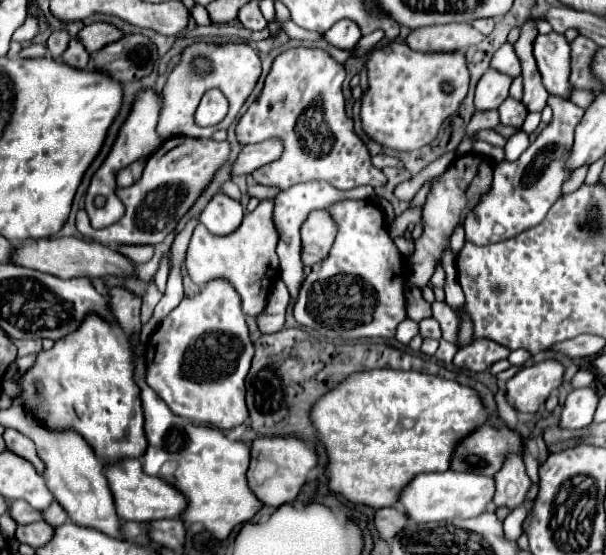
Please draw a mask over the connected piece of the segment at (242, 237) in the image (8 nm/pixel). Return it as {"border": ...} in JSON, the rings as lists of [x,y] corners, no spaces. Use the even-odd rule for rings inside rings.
{"border":[[[263,199],[253,213],[247,213],[243,217],[243,223],[239,229],[235,229],[229,235],[211,235],[205,225],[197,225],[187,249],[187,271],[193,283],[205,285],[205,281],[211,281],[213,277],[225,277],[233,283],[237,293],[241,295],[243,313],[257,317],[261,309],[265,309],[265,297],[269,293],[269,287],[279,277],[279,261],[277,261],[277,229],[273,225],[273,203],[269,199]]]}

